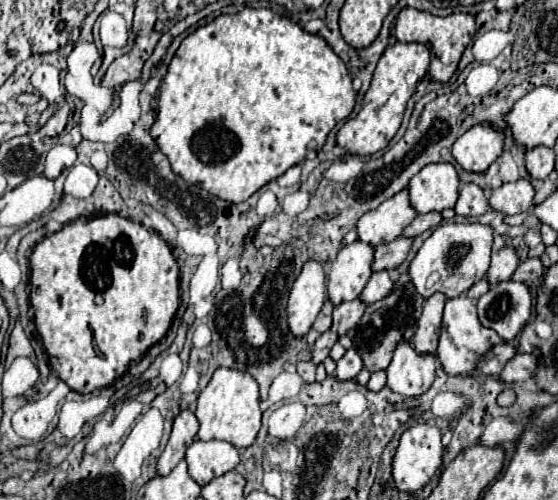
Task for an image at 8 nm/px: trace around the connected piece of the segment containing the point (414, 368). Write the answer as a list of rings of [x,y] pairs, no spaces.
[[[411,341],[399,343],[391,359],[391,365],[387,367],[387,387],[405,397],[419,397],[431,387],[433,377],[435,377],[435,357],[415,353],[415,349],[411,347]]]

